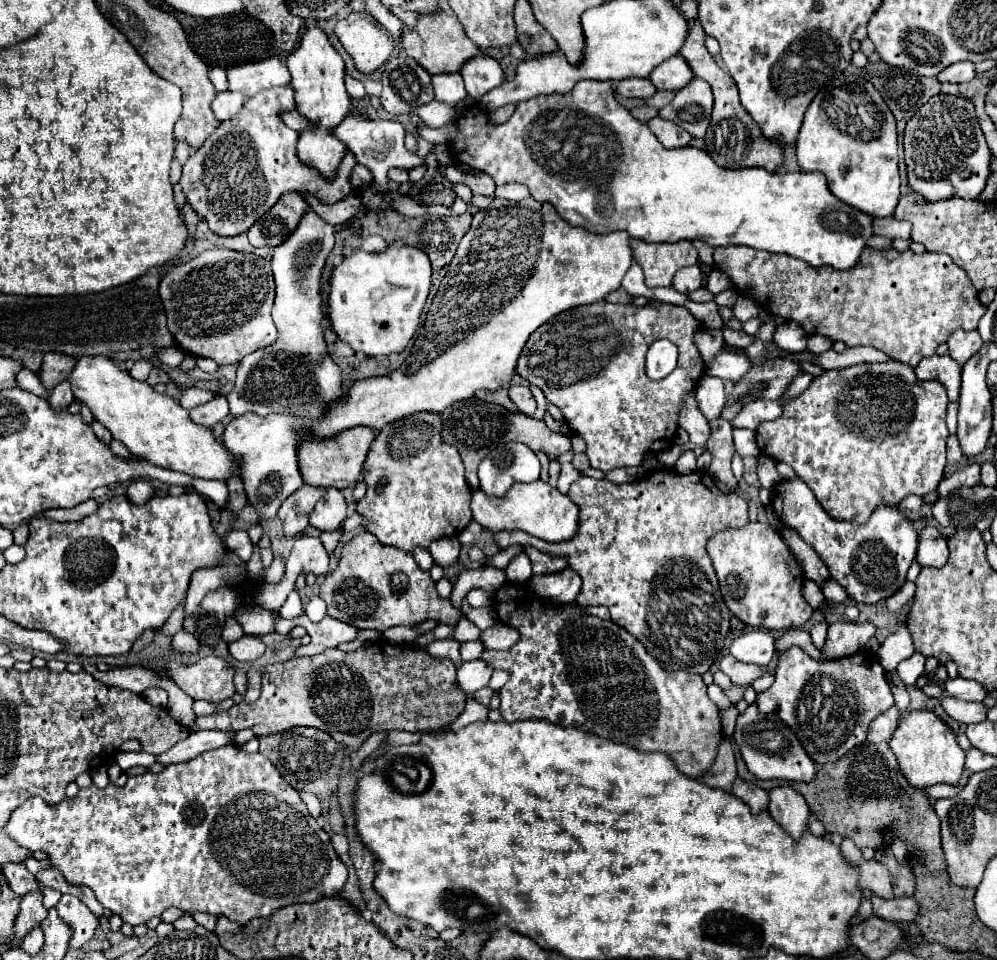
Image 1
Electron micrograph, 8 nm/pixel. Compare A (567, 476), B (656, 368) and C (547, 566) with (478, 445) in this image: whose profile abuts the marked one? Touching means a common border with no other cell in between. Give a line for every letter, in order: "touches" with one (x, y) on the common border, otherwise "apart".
A: touches (563, 454)
B: apart
C: apart

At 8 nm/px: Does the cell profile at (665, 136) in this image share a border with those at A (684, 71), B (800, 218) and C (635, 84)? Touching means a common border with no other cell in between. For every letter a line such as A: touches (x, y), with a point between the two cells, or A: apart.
A: apart
B: touches (660, 142)
C: apart

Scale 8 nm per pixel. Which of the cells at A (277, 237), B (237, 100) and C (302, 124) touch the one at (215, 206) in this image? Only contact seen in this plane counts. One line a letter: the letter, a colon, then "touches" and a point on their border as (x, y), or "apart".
A: touches (271, 207)
B: touches (236, 114)
C: touches (286, 124)

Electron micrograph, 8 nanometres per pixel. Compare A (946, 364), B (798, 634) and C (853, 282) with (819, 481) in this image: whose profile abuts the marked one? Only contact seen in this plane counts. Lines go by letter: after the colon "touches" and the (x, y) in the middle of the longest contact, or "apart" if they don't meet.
A: touches (932, 379)
B: apart
C: touches (903, 362)

